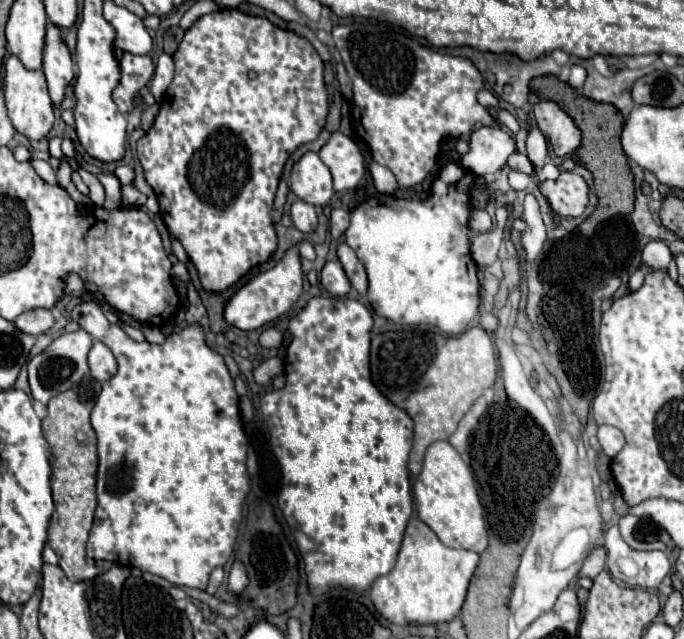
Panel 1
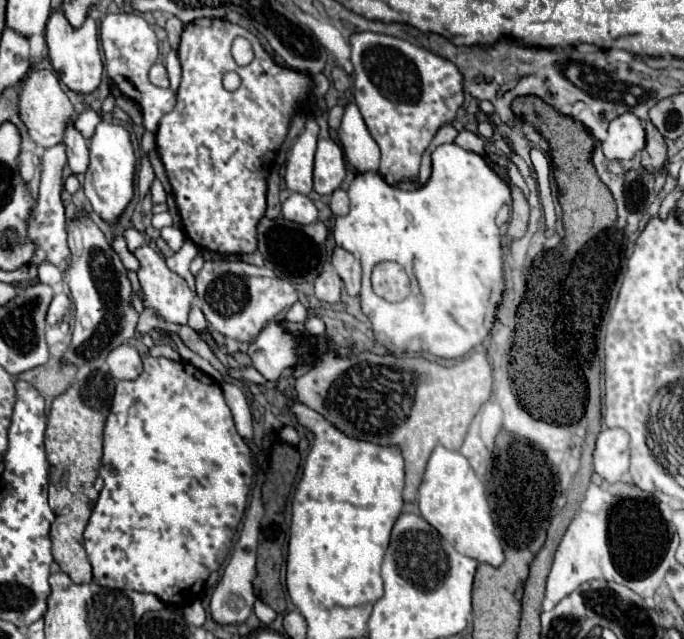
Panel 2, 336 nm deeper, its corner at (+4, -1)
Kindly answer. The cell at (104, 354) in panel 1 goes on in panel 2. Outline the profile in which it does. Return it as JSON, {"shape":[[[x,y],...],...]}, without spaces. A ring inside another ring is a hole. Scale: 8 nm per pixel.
{"shape":[[[119,345],[107,355],[109,373],[115,379],[135,379],[143,367],[141,367],[141,355],[131,345]]]}

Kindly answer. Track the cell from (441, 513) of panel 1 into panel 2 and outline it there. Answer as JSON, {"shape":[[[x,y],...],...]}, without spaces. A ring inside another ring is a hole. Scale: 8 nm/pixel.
{"shape":[[[435,447],[423,481],[419,485],[419,499],[417,499],[421,517],[433,525],[447,541],[455,545],[455,549],[479,563],[489,563],[499,567],[503,563],[503,547],[499,531],[493,525],[491,509],[485,497],[485,487],[473,473],[469,461],[459,451],[449,451],[445,447]]]}

